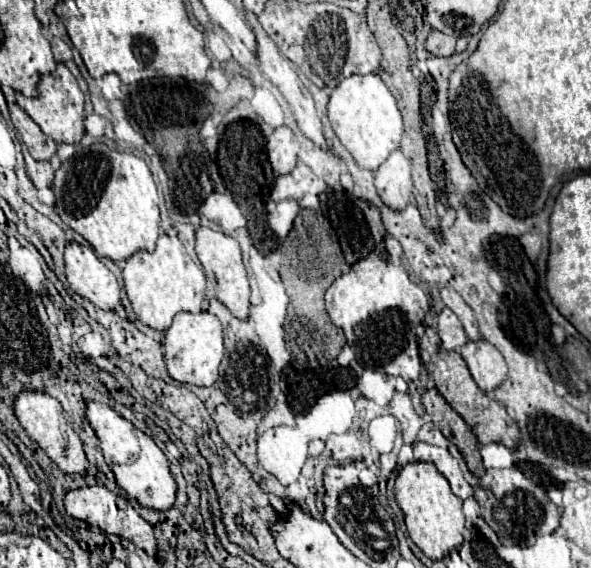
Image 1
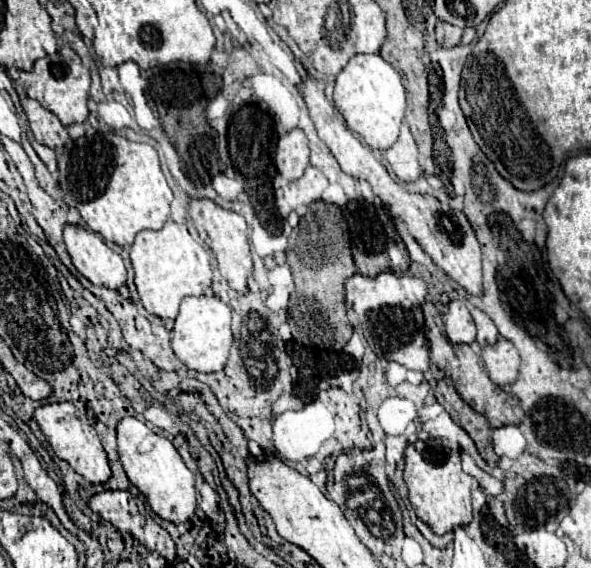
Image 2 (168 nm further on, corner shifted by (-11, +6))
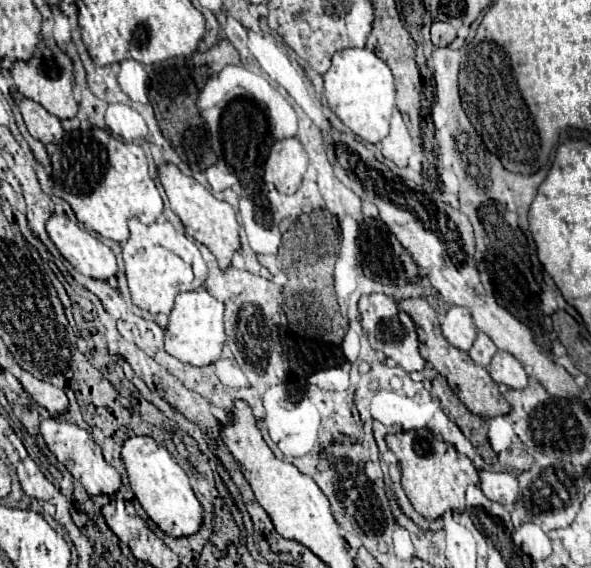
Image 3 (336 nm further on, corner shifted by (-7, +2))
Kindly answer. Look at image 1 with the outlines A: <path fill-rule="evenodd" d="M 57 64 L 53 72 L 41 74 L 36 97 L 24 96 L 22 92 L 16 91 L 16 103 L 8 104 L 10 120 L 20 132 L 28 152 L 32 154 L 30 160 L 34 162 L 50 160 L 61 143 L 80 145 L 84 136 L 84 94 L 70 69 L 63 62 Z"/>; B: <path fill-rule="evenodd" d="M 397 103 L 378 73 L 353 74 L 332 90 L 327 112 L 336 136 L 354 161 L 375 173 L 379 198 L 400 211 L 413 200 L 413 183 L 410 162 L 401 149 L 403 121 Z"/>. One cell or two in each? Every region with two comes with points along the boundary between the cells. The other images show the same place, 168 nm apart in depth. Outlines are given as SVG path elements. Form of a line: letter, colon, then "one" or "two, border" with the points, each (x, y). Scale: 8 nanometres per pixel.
A: two, border (17, 102), (25, 113), (58, 145)
B: two, border (400, 147), (398, 146), (374, 172)

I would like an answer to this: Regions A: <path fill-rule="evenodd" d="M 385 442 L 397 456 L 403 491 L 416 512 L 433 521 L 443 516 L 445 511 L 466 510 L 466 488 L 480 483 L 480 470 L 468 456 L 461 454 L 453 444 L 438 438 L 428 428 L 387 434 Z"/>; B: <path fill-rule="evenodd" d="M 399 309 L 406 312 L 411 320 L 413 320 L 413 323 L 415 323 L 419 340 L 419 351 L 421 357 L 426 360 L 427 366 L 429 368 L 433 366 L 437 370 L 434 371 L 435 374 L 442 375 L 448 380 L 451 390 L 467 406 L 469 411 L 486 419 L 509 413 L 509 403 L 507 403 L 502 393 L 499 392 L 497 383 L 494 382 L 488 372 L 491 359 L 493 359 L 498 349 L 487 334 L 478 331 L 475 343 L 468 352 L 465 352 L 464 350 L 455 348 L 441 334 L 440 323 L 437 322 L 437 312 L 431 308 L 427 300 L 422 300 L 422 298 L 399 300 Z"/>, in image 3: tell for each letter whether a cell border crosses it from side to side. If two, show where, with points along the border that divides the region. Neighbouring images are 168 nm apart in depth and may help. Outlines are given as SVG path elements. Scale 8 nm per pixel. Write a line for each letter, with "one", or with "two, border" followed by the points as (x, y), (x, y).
A: one
B: two, border (468, 352), (468, 355), (476, 363), (487, 369)

